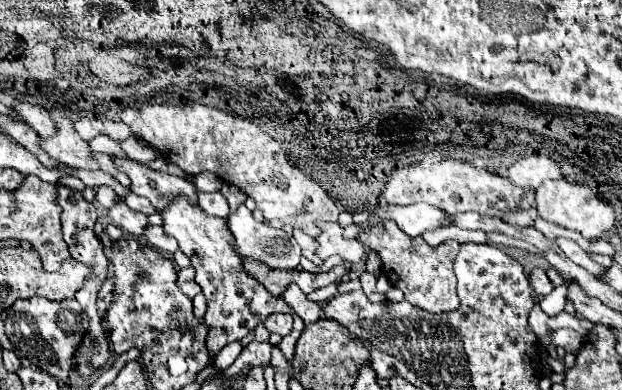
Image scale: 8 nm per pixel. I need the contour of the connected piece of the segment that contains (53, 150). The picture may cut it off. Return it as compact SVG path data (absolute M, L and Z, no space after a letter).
M57 108L49 110L57 132L53 134L53 138L39 138L39 144L43 150L47 150L47 154L51 158L55 158L57 162L71 166L71 168L83 168L83 170L99 170L97 160L93 158L93 152L89 148L89 142L85 142L73 122Z

